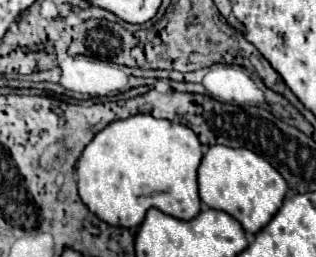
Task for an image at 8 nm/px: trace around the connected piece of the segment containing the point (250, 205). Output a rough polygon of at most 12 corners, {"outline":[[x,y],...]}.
{"outline":[[210,146],[200,198],[256,234],[288,190],[248,148]]}

